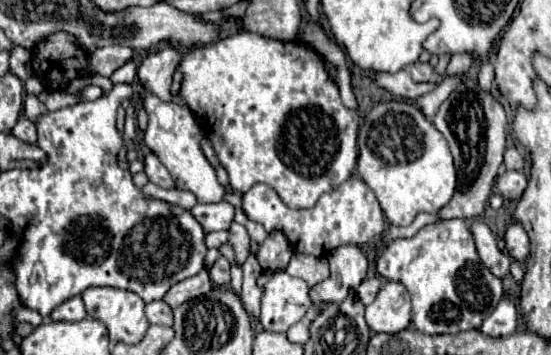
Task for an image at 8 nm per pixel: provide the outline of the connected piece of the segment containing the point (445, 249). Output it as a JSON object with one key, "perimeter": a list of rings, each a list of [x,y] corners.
{"perimeter":[[[464,219],[426,225],[410,239],[396,239],[378,257],[378,273],[400,281],[412,297],[412,325],[426,335],[454,335],[478,329],[504,295],[502,281],[480,263]]]}

